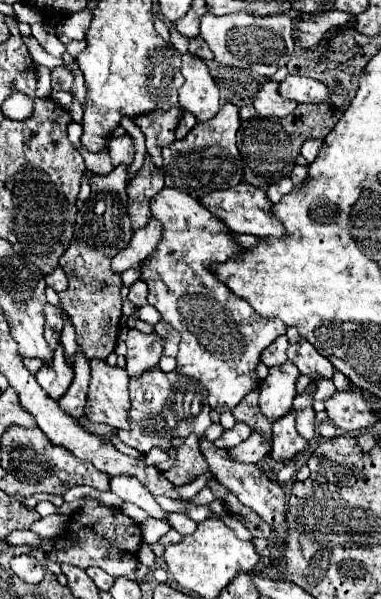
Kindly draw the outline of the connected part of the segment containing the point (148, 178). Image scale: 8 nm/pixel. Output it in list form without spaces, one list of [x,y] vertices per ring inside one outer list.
[[[144,162],[142,170],[128,186],[128,216],[132,220],[132,230],[144,228],[144,224],[148,224],[150,198],[160,192],[162,186],[162,170],[152,168],[152,164]]]

